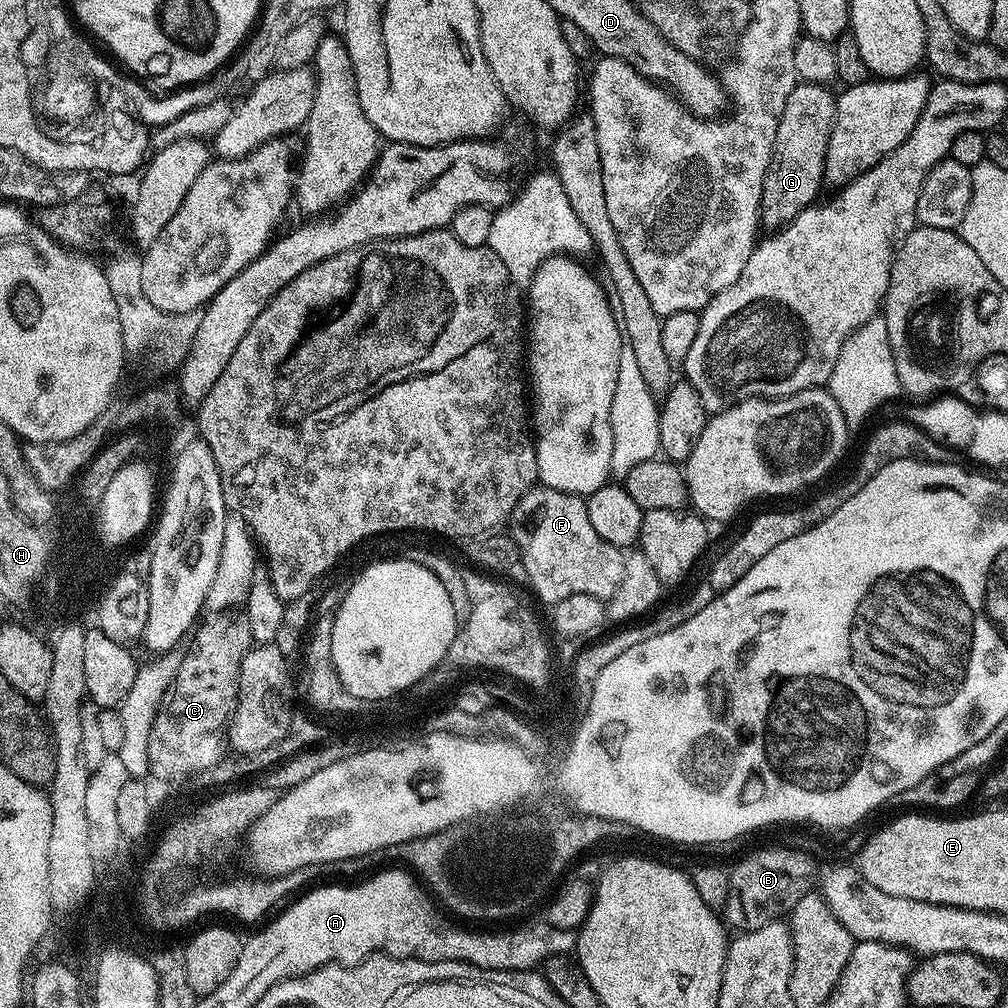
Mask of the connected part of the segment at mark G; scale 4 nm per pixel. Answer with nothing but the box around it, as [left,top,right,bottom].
[760,82,837,230]

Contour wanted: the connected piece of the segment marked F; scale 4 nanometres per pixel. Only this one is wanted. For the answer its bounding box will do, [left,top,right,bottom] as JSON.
[510,486,625,605]

